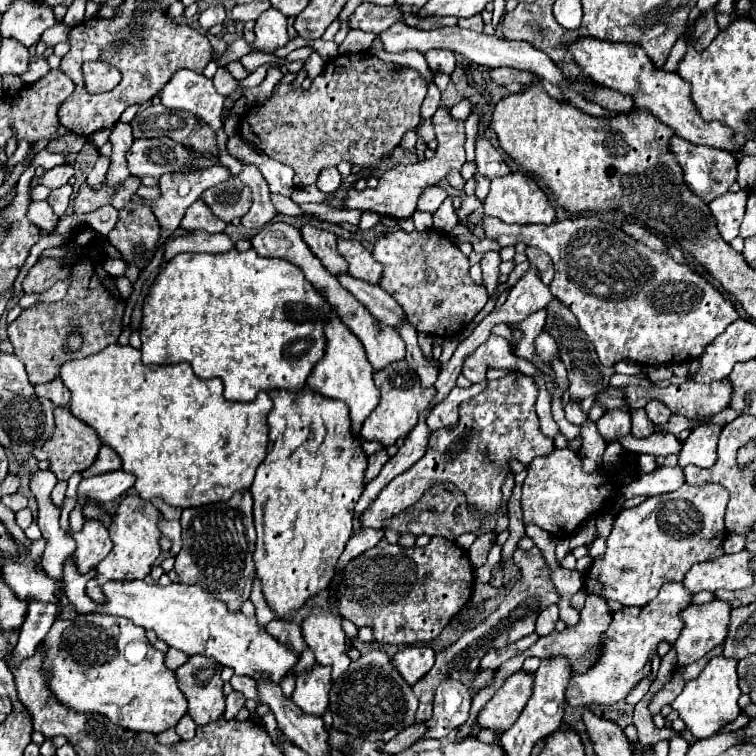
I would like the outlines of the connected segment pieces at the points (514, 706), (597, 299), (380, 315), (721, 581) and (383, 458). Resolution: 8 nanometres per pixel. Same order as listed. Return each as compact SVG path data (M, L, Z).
M516 672L512 674L504 686L486 702L486 706L480 710L476 724L480 728L488 728L494 734L504 734L520 716L524 710L528 696L532 692L532 674Z
M486 216L482 228L486 230L486 238L498 240L500 246L514 246L516 242L524 242L550 254L556 268L556 278L550 284L550 292L574 312L574 316L580 322L580 328L594 344L594 350L602 366L614 366L620 360L632 360L642 366L696 360L702 356L704 348L712 344L714 338L720 336L738 318L734 304L726 300L704 276L700 276L686 264L674 262L664 252L650 250L642 242L624 234L614 224L602 222L596 216L576 216L574 220L566 218L562 222L554 222L548 226L546 224L512 226Z
M344 274L344 276L338 276L338 282L356 298L360 300L368 310L370 314L392 326L392 328L398 328L404 320L406 320L406 314L402 310L402 306L390 296L386 294L380 286L374 286L374 284L364 284L362 280L352 280L350 274Z
M742 550L738 554L724 554L718 560L702 562L690 568L688 576L684 578L684 586L690 592L702 590L740 590L748 588L754 582L754 572L750 570L752 552Z
M382 448L380 452L376 452L376 454L372 454L370 458L368 458L368 470L366 470L366 482L370 482L372 478L376 478L378 476L378 472L382 470L382 466L388 462L388 454L386 454L386 450Z

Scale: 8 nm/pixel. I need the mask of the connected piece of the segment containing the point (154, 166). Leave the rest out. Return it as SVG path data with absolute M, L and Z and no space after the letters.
M164 138L134 140L126 158L130 174L136 178L160 178L166 172L180 172L184 166L200 168L200 154L192 154L182 144Z

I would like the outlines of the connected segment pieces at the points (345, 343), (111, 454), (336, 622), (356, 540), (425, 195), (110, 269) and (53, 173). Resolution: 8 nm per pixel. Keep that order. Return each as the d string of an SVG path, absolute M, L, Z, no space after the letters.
M332 308L328 322L324 324L324 336L326 336L324 356L322 356L320 364L316 364L312 368L306 384L308 384L308 388L314 388L322 396L338 398L338 400L346 402L350 408L352 430L356 434L362 426L362 420L368 418L368 414L376 408L376 404L380 400L380 390L374 386L374 380L372 380L374 368L366 360L366 352L364 352L362 342L356 340L356 336L352 336L352 330L348 330L344 326L344 322L340 320L340 316L336 314L334 308Z
M102 446L98 452L96 462L92 464L92 468L82 472L82 478L90 478L90 476L98 476L104 472L112 472L112 470L120 470L122 468L122 460L120 456L110 448L110 446Z
M314 610L300 626L306 644L314 650L316 662L322 666L332 666L334 680L344 674L348 670L350 658L346 656L346 634L342 630L342 618L332 610Z
M364 528L358 534L352 534L344 546L344 552L340 554L340 558L336 562L336 572L342 570L352 558L360 556L368 548L374 548L380 542L380 538L384 538L384 530L374 530L374 528Z
M432 186L432 188L426 188L418 200L418 210L424 210L424 212L430 212L434 214L438 210L438 206L446 200L446 190L442 186Z
M107 256L103 262L103 268L109 275L118 277L125 275L127 265L122 259L113 259Z
M64 164L64 166L56 166L52 170L48 170L44 176L42 176L42 184L48 186L50 190L54 188L60 188L64 184L68 184L68 180L74 176L74 168L70 164Z

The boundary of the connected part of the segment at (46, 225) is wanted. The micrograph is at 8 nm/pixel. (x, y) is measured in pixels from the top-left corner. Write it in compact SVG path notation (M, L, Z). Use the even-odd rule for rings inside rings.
M46 200L42 202L32 202L30 204L30 210L28 210L28 218L40 226L40 230L52 234L56 230L56 224L58 224L58 216L52 212L50 204Z

